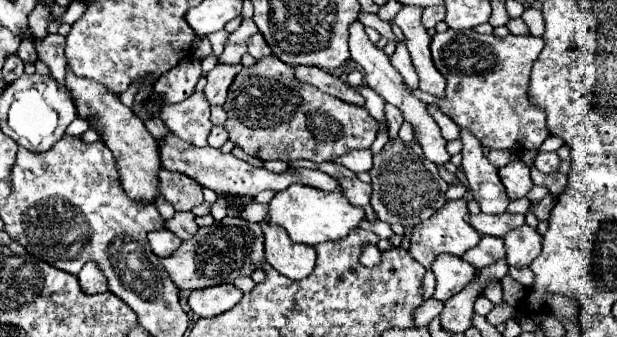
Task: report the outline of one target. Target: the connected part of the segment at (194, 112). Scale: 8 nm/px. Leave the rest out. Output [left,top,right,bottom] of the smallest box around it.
[160,76,212,146]

